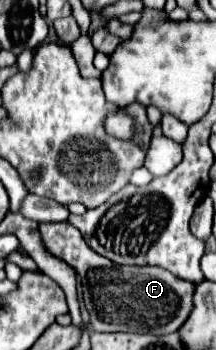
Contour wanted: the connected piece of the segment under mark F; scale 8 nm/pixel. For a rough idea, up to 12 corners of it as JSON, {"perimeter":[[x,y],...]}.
{"perimeter":[[67,222],[39,226],[81,278],[95,332],[171,334],[195,284],[119,266]]}

